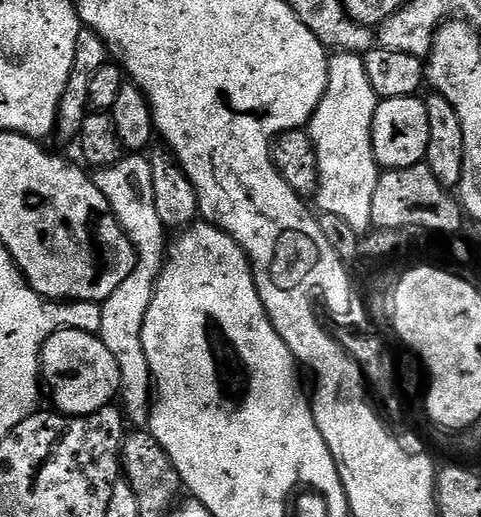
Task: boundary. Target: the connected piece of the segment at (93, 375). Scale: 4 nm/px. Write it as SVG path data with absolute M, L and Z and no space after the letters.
M61 328L56 334L48 338L48 342L42 347L42 376L45 379L54 380L54 404L63 416L91 416L101 408L107 407L110 400L119 395L122 379L120 378L120 366L116 358L112 358L112 350L104 346L102 337L92 332L81 332L75 328Z

